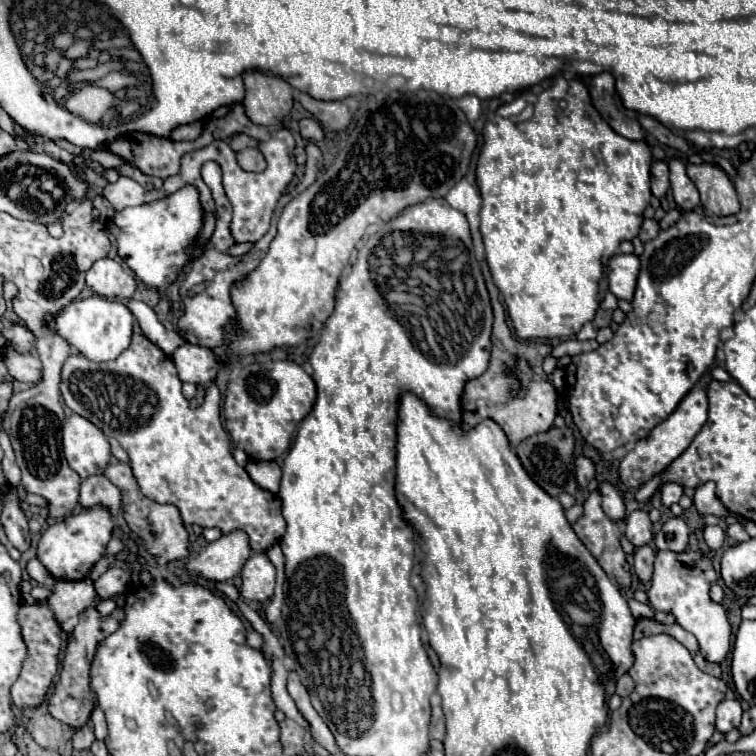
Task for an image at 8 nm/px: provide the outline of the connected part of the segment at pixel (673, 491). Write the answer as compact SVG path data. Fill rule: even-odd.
M665 483L661 489L661 501L667 507L677 503L681 499L681 495L683 495L683 487L679 483Z

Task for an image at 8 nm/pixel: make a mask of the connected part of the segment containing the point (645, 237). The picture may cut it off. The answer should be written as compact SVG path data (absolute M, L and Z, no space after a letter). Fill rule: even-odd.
M645 219L643 225L641 225L641 231L639 231L639 239L641 239L643 243L647 243L647 241L651 241L657 233L659 233L659 223L657 223L655 219Z

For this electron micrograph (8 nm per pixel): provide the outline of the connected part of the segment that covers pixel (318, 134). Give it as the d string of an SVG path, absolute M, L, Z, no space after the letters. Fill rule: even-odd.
M301 119L299 129L301 129L303 139L307 139L307 141L321 141L325 137L321 123L315 121L315 119Z

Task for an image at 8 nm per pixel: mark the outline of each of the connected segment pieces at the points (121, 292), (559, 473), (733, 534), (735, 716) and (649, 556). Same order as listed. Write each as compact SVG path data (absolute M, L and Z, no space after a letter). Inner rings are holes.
M105 257L87 271L87 287L107 299L131 299L137 289L137 281L129 269Z
M551 427L545 433L531 435L531 437L523 439L519 443L519 447L515 449L525 471L553 497L557 497L563 491L567 491L571 495L575 495L575 491L577 491L577 481L573 475L573 471L575 471L573 451L575 451L575 435L573 435L573 429L569 429L569 427L563 427L563 429Z
M737 522L728 526L727 535L732 540L737 540L739 542L747 541L750 539L750 536L744 529L744 525L741 522Z
M725 699L717 707L717 731L727 733L741 723L741 705L737 699Z
M643 545L643 547L637 547L637 549L635 549L633 569L635 569L635 575L637 575L643 583L651 581L653 561L655 561L655 551L653 551L649 545Z

